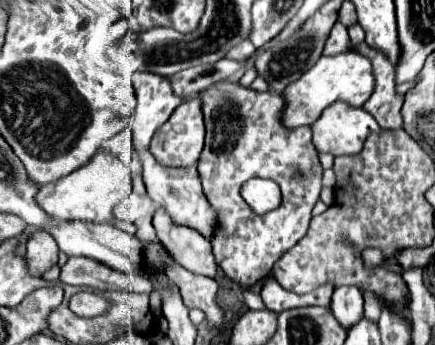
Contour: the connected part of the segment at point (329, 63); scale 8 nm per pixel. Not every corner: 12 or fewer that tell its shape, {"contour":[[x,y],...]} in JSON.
{"contour":[[363,54],[321,56],[285,86],[281,124],[311,126],[337,100],[363,106],[375,80]]}

